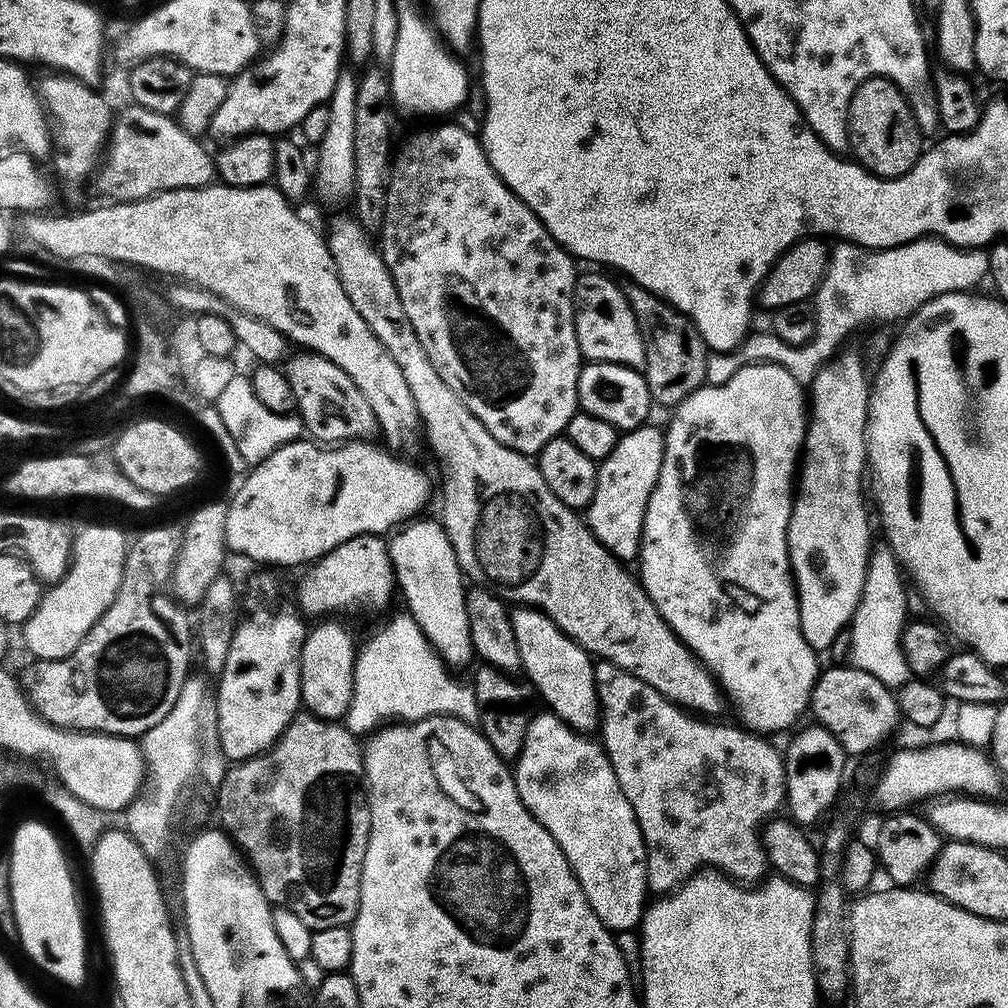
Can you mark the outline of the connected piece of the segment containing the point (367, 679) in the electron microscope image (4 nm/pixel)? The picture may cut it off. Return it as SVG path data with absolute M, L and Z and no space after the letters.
M407 614L396 616L381 632L359 645L354 666L351 715L381 716L384 722L411 722L427 716L452 716L479 725L477 689L463 684L432 648L418 622Z

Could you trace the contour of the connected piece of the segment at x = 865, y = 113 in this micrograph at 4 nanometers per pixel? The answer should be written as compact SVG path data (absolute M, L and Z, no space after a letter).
M872 76L862 82L858 90L854 90L848 107L848 148L851 155L875 176L895 178L910 171L920 159L920 132L922 125L917 122L916 115L912 112L909 97L901 94L900 87L893 80L887 80L884 76Z

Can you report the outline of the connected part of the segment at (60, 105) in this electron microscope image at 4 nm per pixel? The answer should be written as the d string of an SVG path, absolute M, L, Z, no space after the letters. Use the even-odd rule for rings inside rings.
M55 70L38 80L40 102L50 117L50 131L54 155L52 164L56 167L57 181L64 180L68 188L76 188L84 179L91 177L99 169L106 152L108 138L112 134L114 111L96 93L91 84L84 84L72 76ZM56 156L56 157L55 157Z

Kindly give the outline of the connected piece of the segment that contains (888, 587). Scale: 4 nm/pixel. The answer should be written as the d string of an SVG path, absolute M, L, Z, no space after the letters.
M880 542L868 553L866 582L862 586L862 598L852 615L851 667L861 668L887 688L898 689L910 679L907 658L903 652L903 632L908 620L908 592L904 589L905 577L900 564L887 543Z

